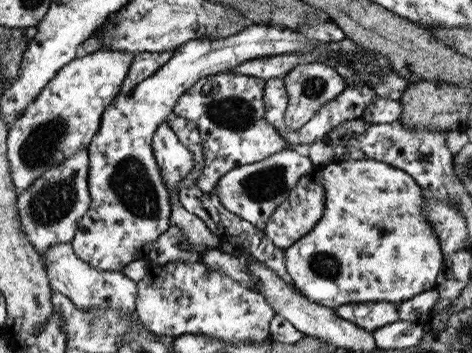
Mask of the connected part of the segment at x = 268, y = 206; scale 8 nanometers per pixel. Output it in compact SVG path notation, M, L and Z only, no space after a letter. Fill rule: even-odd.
M288 149L275 153L262 161L236 167L222 175L216 187L219 191L219 201L230 213L240 216L263 230L278 205L288 200L298 180L315 168L305 151Z

